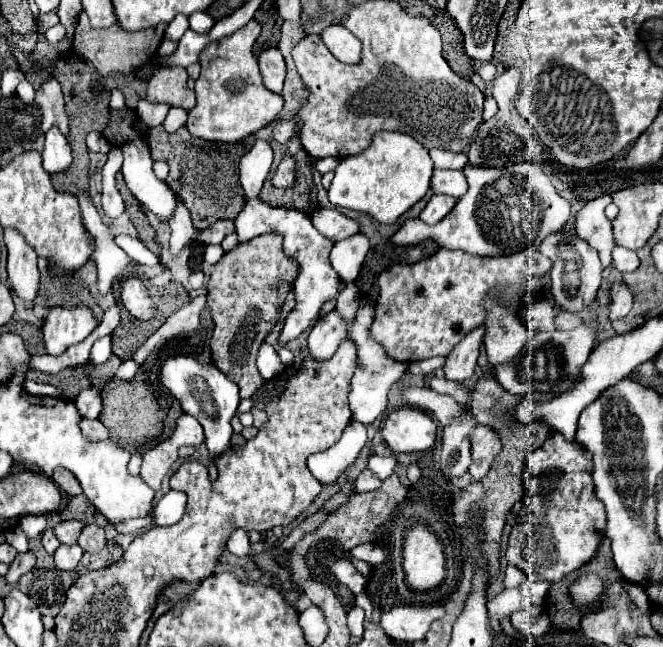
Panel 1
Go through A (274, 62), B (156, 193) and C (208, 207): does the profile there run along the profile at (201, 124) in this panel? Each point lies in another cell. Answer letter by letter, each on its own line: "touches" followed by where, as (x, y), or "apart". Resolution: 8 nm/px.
A: touches (262, 79)
B: apart
C: touches (212, 141)

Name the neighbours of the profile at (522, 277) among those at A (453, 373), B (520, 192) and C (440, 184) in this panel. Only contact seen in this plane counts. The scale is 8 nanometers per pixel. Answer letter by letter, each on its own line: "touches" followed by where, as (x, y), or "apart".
A: touches (461, 339)
B: touches (488, 256)
C: apart

